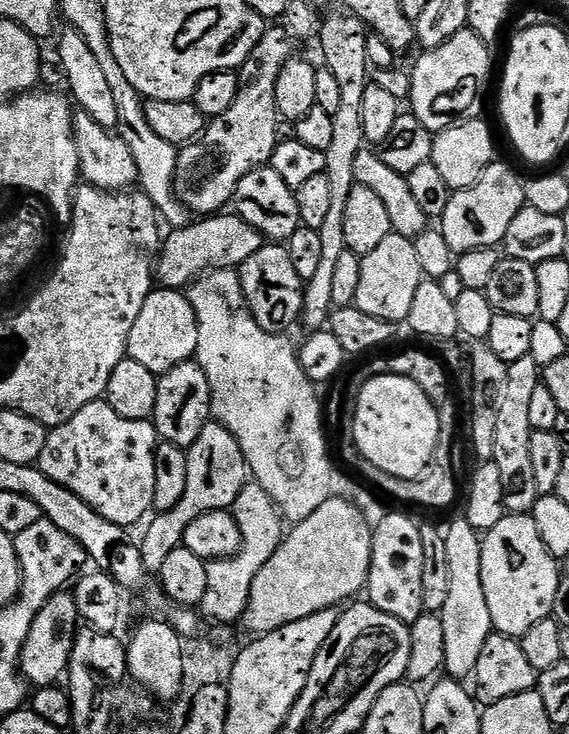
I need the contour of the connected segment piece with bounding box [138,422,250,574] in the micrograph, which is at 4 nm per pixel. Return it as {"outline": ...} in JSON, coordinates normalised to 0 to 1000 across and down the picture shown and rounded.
{"outline":[[[367,575],[362,586],[348,591],[348,602],[329,612],[327,673],[313,678],[313,689],[290,698],[274,698],[262,711],[253,732],[244,732],[250,771],[260,782],[279,781],[285,766],[299,760],[308,747],[318,745],[327,728],[327,717],[364,698],[390,698],[406,693],[408,685],[425,673],[431,659],[438,658],[436,631],[429,628],[425,613],[411,597],[387,578]]]}

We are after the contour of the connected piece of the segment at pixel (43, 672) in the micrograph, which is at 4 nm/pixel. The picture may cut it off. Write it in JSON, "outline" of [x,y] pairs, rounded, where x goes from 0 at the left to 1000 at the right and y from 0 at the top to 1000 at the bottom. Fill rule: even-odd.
{"outline":[[[120,804],[97,807],[81,820],[81,826],[67,831],[53,853],[53,864],[46,864],[46,875],[35,892],[35,920],[58,939],[88,937],[107,931],[109,922],[118,917],[130,886],[130,869],[142,850],[137,826],[127,807]]]}

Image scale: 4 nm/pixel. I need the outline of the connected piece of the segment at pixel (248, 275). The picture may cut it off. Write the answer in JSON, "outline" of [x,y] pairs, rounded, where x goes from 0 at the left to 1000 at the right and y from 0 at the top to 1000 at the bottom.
{"outline":[[[492,330],[466,331],[432,357],[420,361],[425,401],[436,413],[439,428],[453,444],[469,452],[504,454],[513,440],[529,435],[534,422],[536,383],[524,379],[524,372],[510,358],[504,337]]]}

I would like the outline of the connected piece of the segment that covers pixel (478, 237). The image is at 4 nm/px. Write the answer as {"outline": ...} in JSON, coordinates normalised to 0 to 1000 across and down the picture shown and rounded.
{"outline":[[[865,222],[851,233],[847,243],[840,243],[840,248],[833,253],[796,260],[784,286],[770,296],[773,317],[784,324],[784,331],[791,334],[791,341],[796,346],[884,334],[889,324],[889,312],[896,308],[896,302],[903,302],[903,296],[910,293],[910,286],[923,283],[921,245],[917,240],[912,240],[896,225],[879,222]]]}

